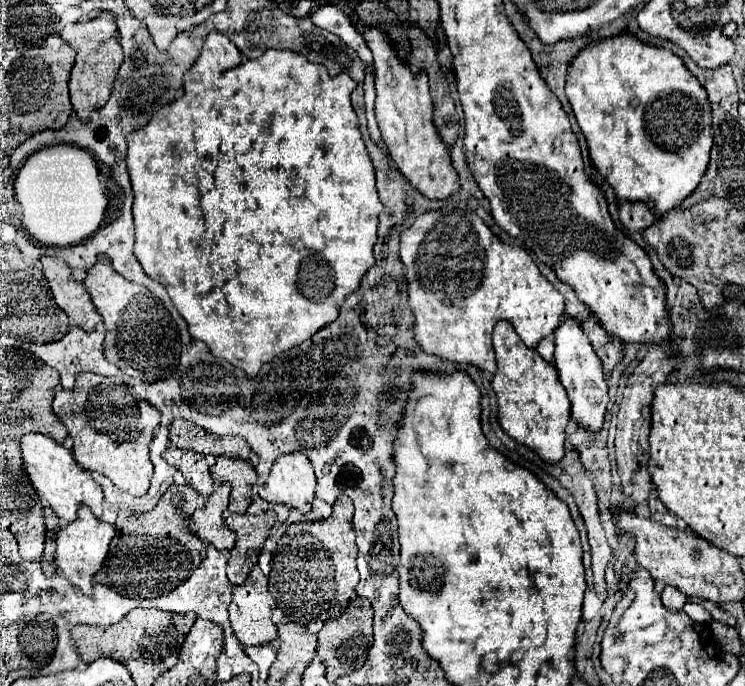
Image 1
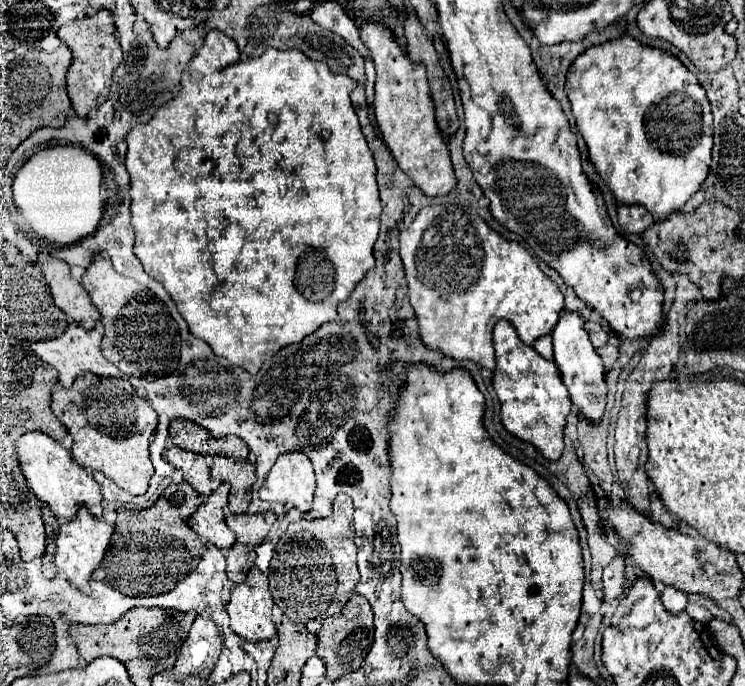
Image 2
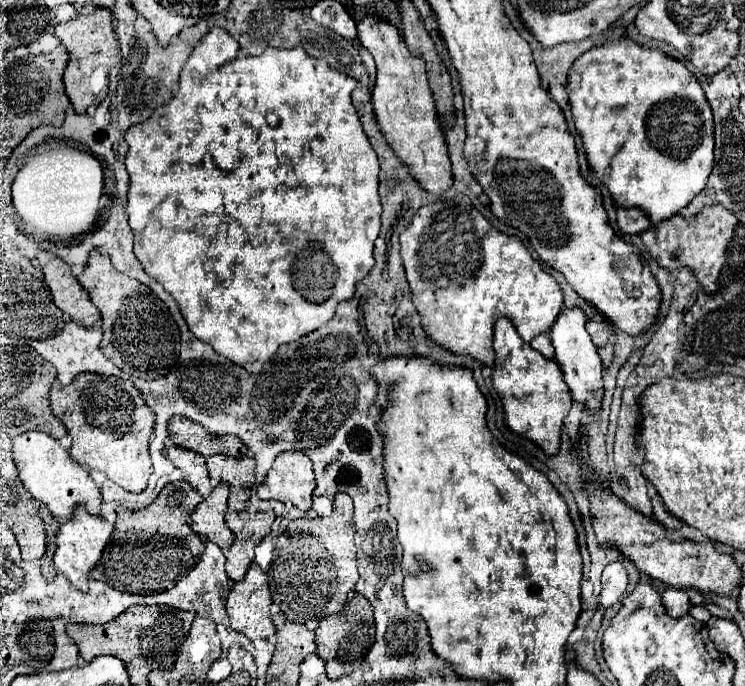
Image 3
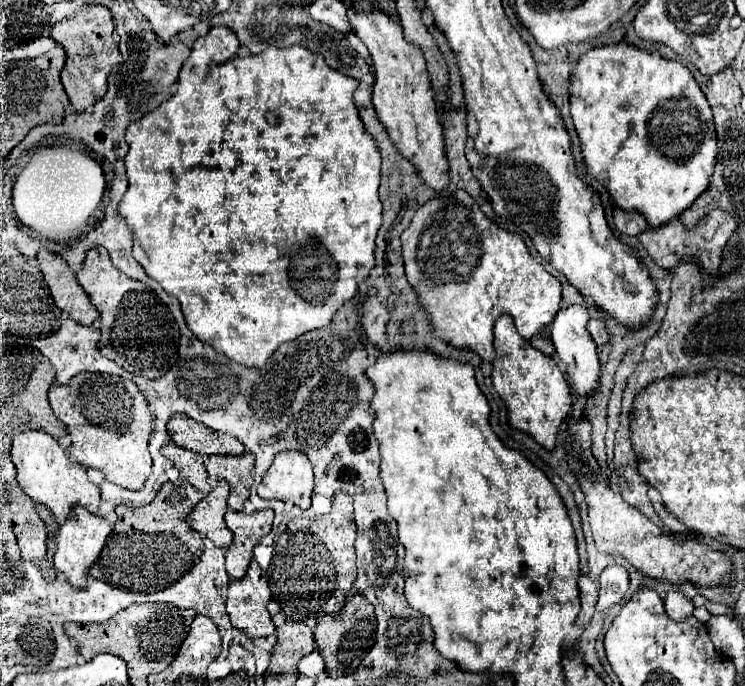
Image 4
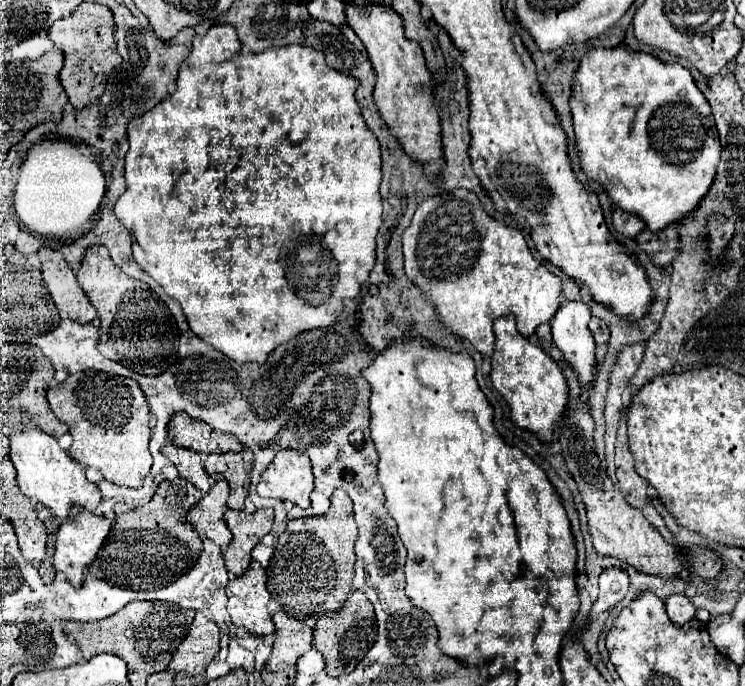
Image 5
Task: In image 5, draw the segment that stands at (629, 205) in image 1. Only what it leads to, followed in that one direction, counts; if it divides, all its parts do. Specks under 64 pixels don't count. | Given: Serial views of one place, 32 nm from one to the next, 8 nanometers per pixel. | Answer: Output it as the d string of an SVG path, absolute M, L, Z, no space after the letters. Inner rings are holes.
M620 208L612 212L612 224L620 236L628 236L628 238L636 238L644 230L644 222L636 214L628 214Z

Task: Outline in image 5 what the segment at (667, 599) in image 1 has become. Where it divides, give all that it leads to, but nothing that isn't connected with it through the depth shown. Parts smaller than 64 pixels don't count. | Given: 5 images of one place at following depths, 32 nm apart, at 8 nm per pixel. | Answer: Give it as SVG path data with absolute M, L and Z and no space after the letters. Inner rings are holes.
M674 594L666 600L666 612L670 616L670 620L680 626L680 624L686 624L688 620L694 618L696 614L696 608L690 604L690 600L682 594Z

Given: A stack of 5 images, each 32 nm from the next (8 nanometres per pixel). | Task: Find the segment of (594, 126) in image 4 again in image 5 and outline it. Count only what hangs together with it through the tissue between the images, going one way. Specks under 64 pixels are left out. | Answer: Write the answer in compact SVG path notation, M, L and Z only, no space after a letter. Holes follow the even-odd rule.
M620 44L616 48L598 48L598 50L590 50L584 58L582 64L574 76L574 84L572 84L572 98L570 98L570 108L572 108L572 120L574 120L574 134L576 134L576 152L580 158L580 166L582 172L590 178L600 182L600 186L606 190L608 198L612 200L614 206L638 214L644 222L646 228L650 232L662 232L666 226L672 224L684 224L684 220L694 212L694 208L700 206L700 200L708 194L708 188L712 188L712 180L716 176L716 164L720 162L720 140L716 136L716 126L714 126L714 116L710 110L708 100L704 98L704 94L698 90L698 86L694 84L694 78L690 74L688 68L684 68L682 64L674 62L674 64L664 64L658 58L654 58L652 54L644 54L644 52L634 52L628 46Z

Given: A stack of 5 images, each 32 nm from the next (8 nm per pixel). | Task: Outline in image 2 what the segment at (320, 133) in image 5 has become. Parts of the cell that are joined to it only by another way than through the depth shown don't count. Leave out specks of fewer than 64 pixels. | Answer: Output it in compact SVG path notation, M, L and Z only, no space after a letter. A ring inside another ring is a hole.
M212 28L204 36L204 44L196 50L192 60L182 72L180 94L156 110L150 122L138 124L128 132L126 168L130 174L130 222L136 232L134 254L144 266L144 272L158 280L178 306L178 312L188 322L190 332L212 346L216 356L224 356L230 364L236 364L250 374L256 374L260 366L272 358L282 346L300 342L324 322L336 318L336 306L354 292L356 284L374 266L372 248L380 230L382 204L376 184L376 162L368 142L364 140L358 116L350 104L350 92L356 88L356 80L346 74L334 74L324 62L310 60L300 50L276 50L268 48L258 58L238 58L238 48L232 38L224 36L218 28Z

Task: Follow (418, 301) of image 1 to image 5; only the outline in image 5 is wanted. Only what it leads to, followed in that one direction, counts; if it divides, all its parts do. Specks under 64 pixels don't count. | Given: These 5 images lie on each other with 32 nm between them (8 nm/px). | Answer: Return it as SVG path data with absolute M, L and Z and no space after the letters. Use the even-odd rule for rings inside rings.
M456 188L450 192L442 190L424 200L412 218L412 224L404 230L402 244L406 276L426 294L436 308L438 318L458 336L472 342L472 346L484 356L492 356L494 352L492 324L496 318L514 314L518 332L528 338L540 324L550 322L560 308L560 278L532 256L520 230L490 218L478 196L466 188Z

